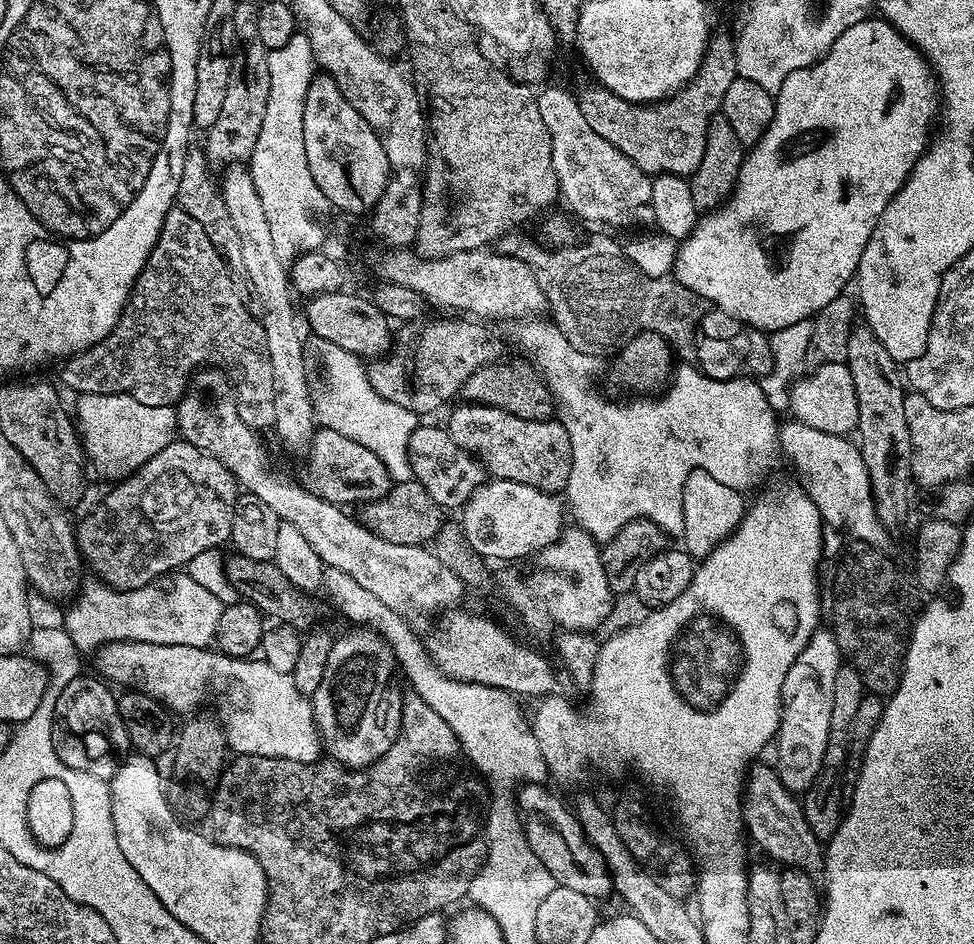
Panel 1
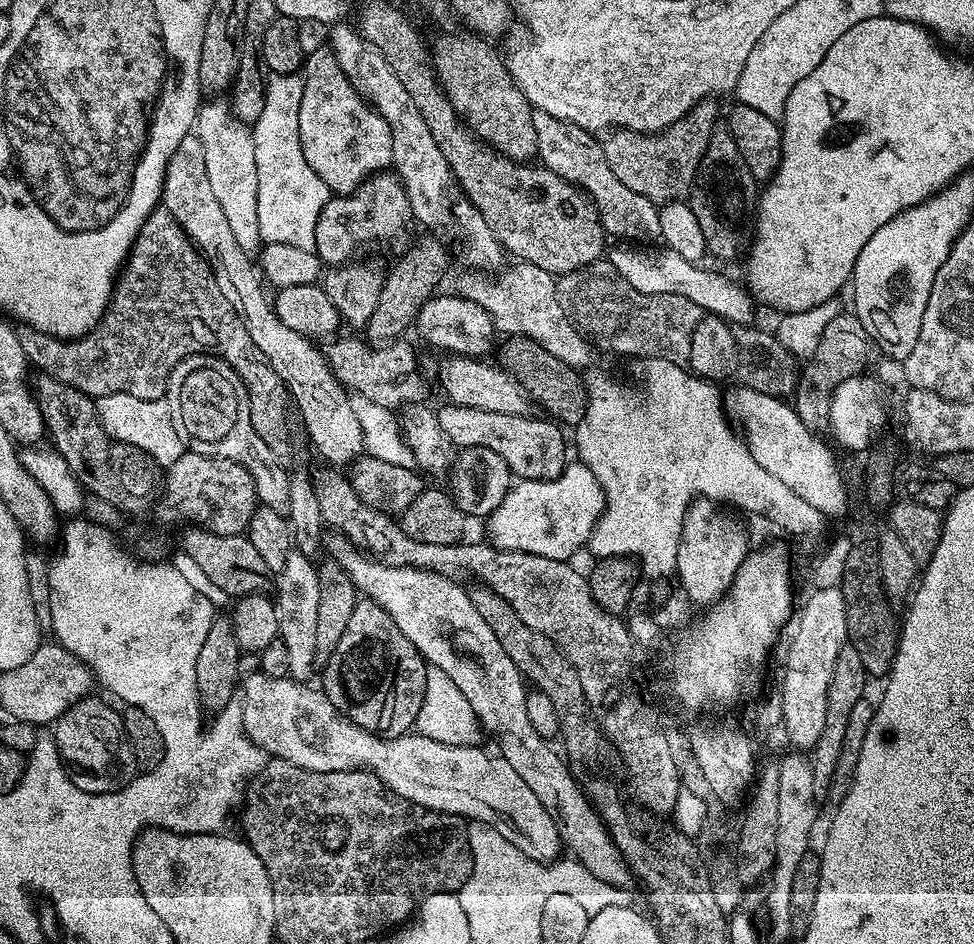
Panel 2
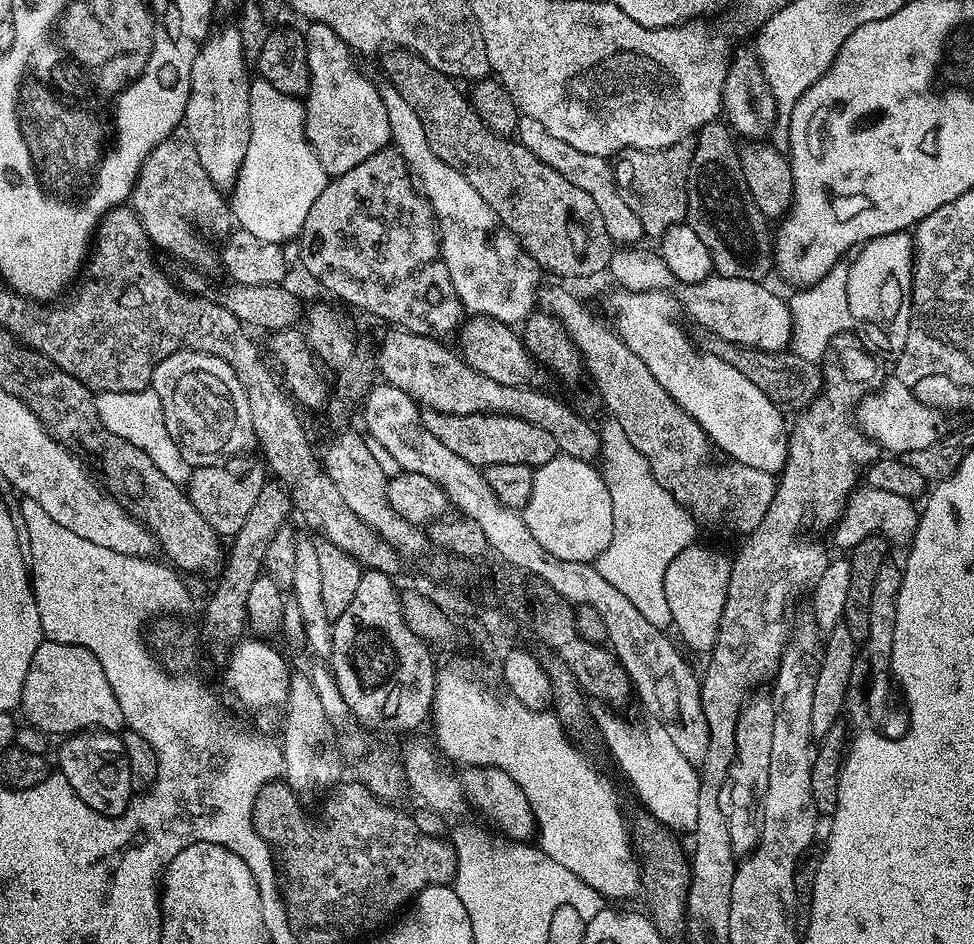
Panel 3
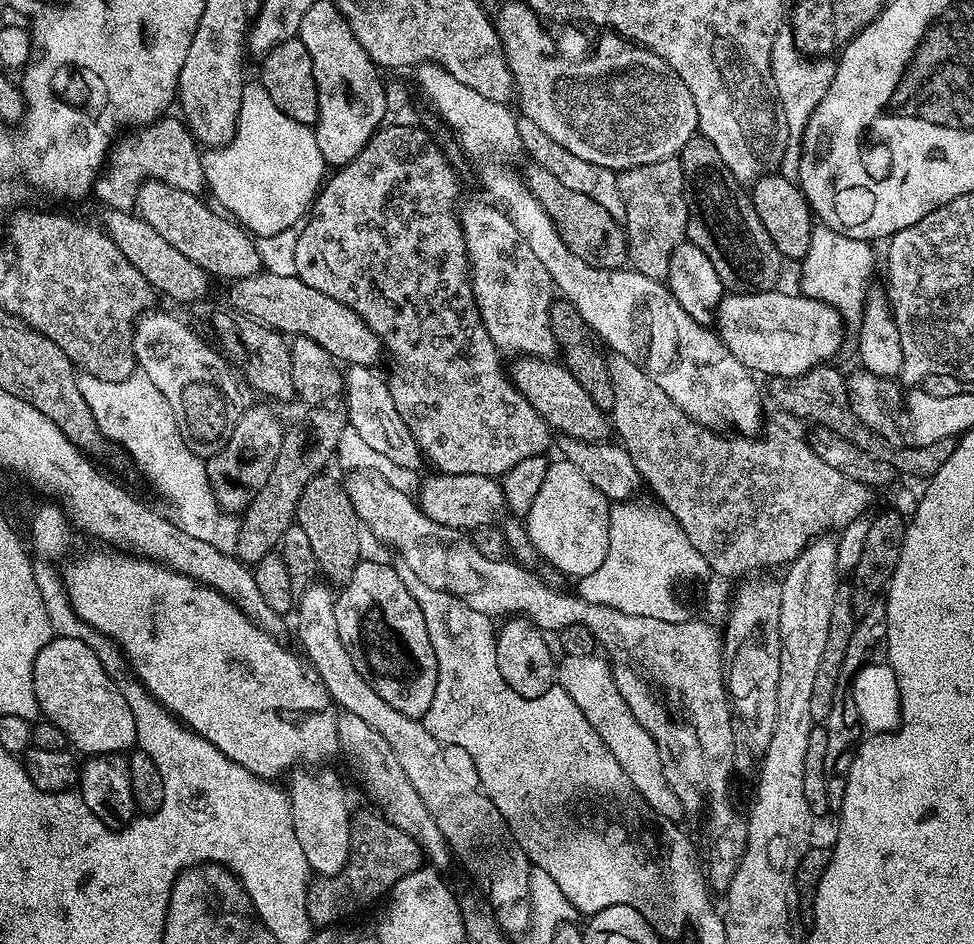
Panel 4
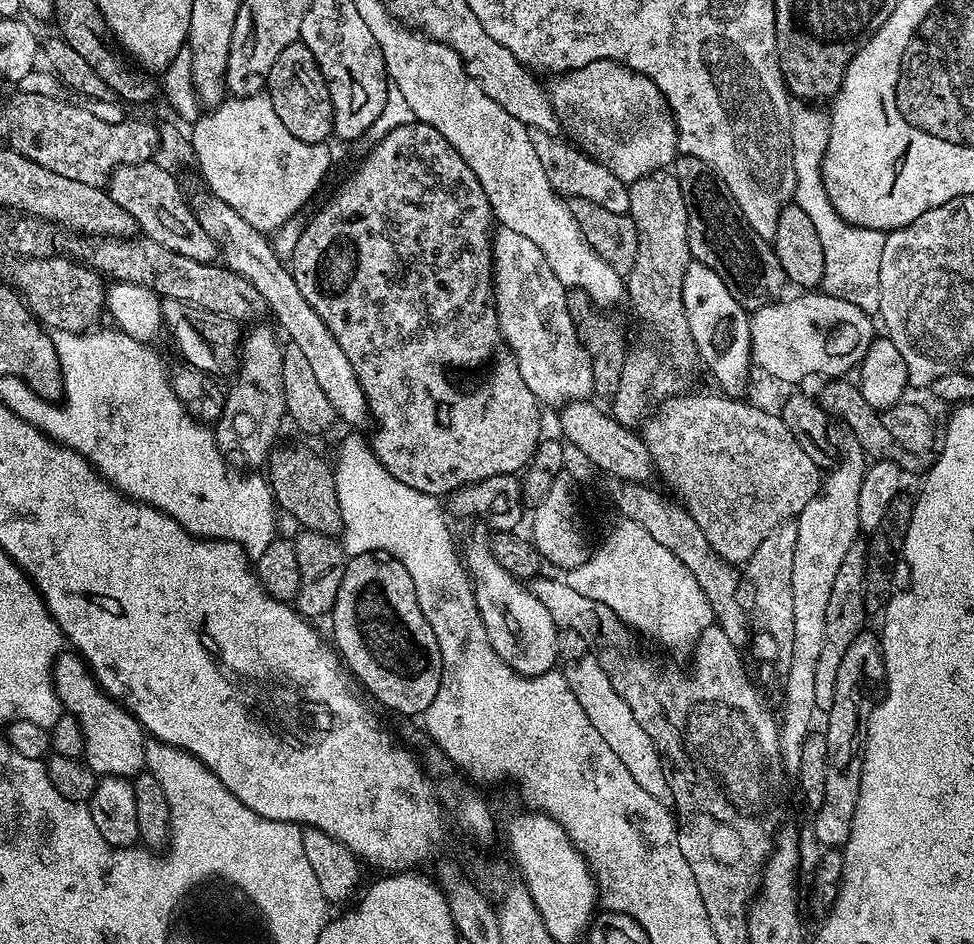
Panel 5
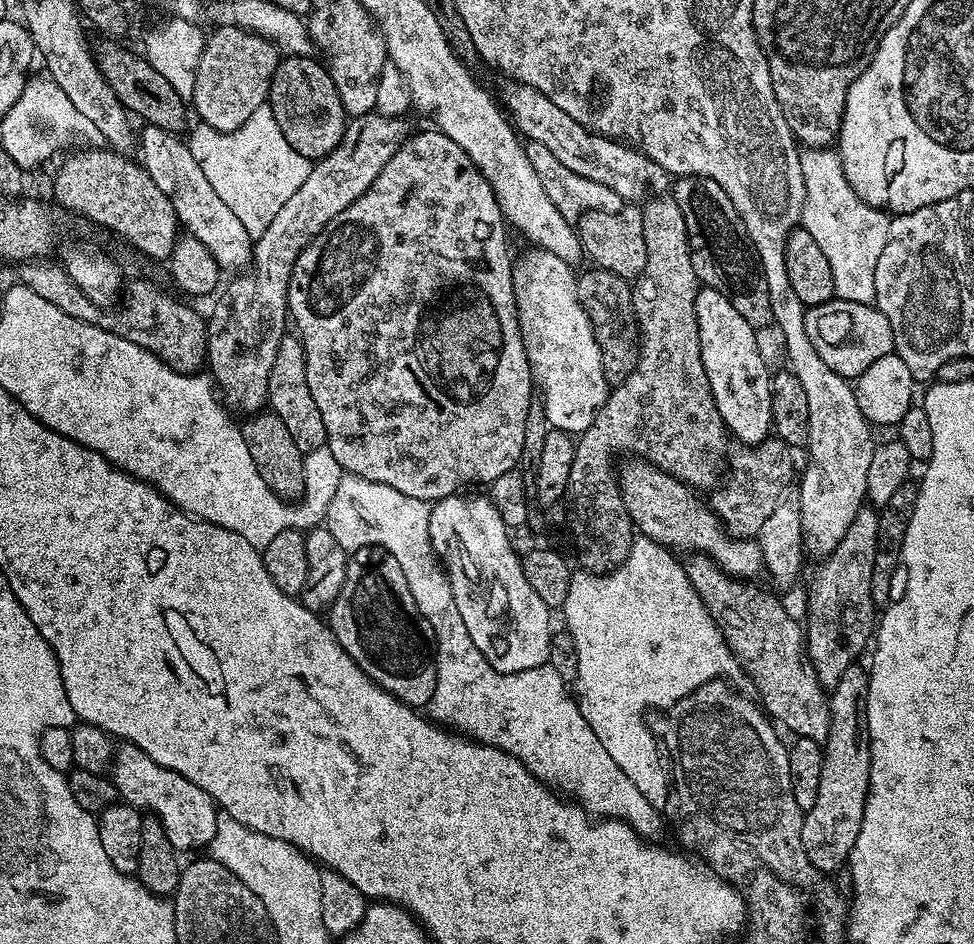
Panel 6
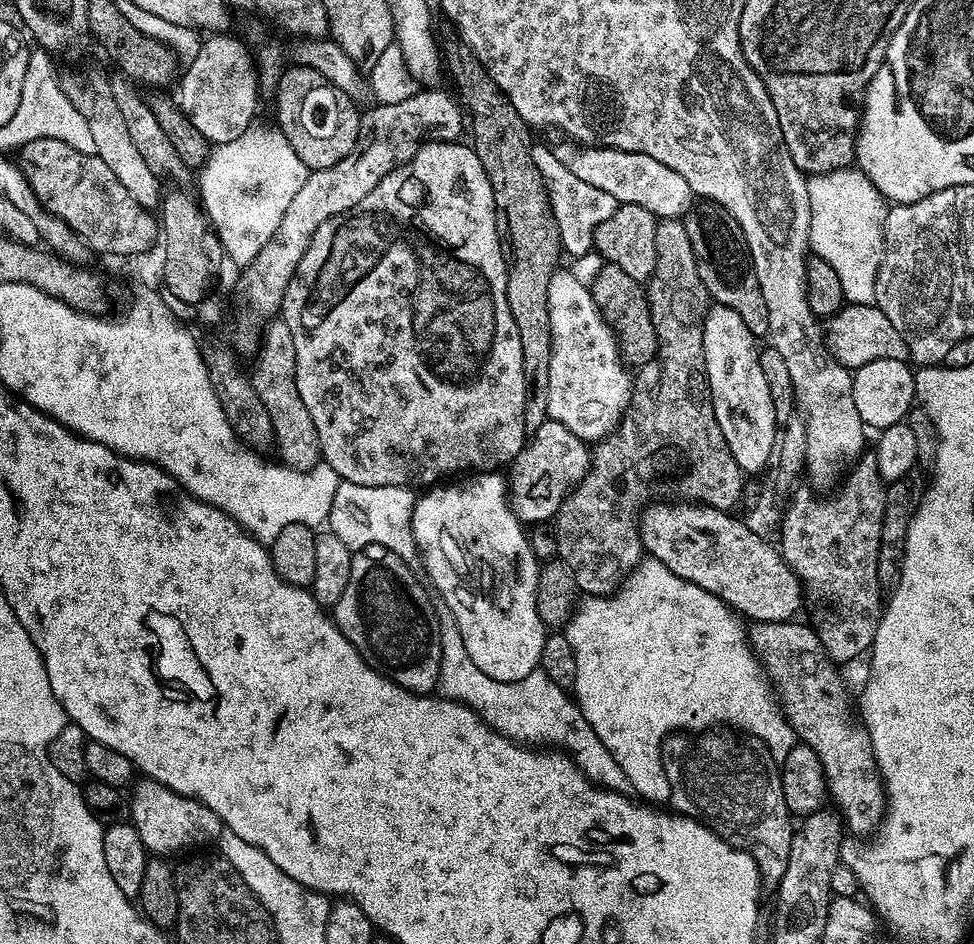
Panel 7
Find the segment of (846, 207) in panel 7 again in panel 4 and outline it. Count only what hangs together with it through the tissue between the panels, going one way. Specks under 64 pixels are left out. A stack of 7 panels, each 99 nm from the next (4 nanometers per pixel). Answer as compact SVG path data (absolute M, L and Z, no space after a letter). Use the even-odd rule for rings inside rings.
M781 30L777 32L776 37L774 38L774 46L772 47L772 53L770 54L770 62L772 63L772 73L774 74L774 86L778 86L778 94L780 95L780 101L782 102L782 114L786 114L786 126L788 127L786 154L782 158L779 171L788 180L796 180L800 174L800 155L802 154L802 146L800 143L804 141L806 122L810 122L810 114L814 114L818 102L822 102L822 98L826 98L826 90L830 90L830 82L834 82L836 60L832 58L809 58L797 48L796 40L792 36L791 31ZM817 223L812 230L810 238L810 250L804 255L800 268L799 291L805 296L814 298L818 302L826 302L838 310L838 314L846 322L858 322L864 317L864 303L868 301L868 293L872 280L872 271L876 268L876 256L872 253L873 245L866 240L850 238L841 232L835 232L833 228L827 228L825 224Z

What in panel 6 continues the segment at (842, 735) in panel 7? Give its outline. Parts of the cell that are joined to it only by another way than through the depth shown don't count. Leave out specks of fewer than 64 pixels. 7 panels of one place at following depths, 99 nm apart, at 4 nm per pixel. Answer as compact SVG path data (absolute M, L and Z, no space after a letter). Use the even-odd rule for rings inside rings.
M689 555L684 564L684 569L694 586L694 590L698 590L706 610L712 615L714 622L720 627L720 631L723 632L724 641L728 644L729 650L735 654L743 675L745 677L748 675L752 679L752 684L756 687L757 692L755 695L765 713L781 729L789 728L793 737L801 736L821 742L825 740L830 730L830 710L828 709L830 696L818 682L814 670L806 659L806 632L801 621L799 624L780 605L778 597L771 596L764 588L759 588L759 583L741 580L738 576L731 576L730 573L722 571L715 560L710 559L709 556Z

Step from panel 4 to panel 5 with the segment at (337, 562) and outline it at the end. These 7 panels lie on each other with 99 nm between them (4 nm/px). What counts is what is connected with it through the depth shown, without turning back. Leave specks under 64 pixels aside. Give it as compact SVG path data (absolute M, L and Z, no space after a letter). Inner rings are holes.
M302 446L275 447L266 458L266 478L277 507L290 514L303 529L335 535L341 528L335 471L316 454Z

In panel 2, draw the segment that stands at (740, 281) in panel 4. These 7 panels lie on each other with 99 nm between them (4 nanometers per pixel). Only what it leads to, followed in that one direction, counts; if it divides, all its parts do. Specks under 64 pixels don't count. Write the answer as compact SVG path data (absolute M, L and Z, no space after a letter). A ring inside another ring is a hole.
M717 126L714 134L710 134L710 146L706 146L706 154L702 158L700 168L696 171L696 183L693 184L686 203L694 210L694 218L698 218L698 227L702 230L702 238L706 238L706 246L711 255L720 260L736 260L745 255L754 235L754 209L758 204L758 181L752 177L746 162L742 162L742 154L738 154L730 130L726 126Z

